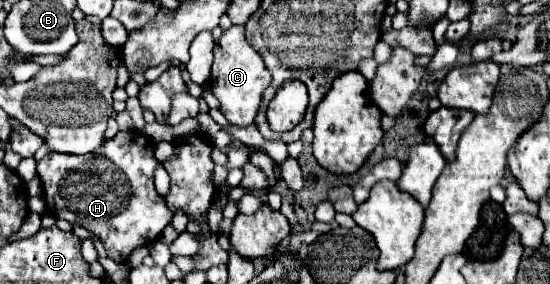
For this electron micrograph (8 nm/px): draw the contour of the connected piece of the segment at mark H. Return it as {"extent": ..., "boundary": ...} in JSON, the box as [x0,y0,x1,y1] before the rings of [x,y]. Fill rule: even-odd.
{"extent":[38,130,174,264],"boundary":[[[136,130],[118,132],[112,140],[106,140],[96,150],[96,154],[102,158],[108,158],[114,164],[114,170],[110,172],[74,172],[74,168],[78,170],[80,166],[84,170],[84,156],[72,156],[72,154],[50,152],[46,158],[42,158],[38,162],[38,178],[42,180],[42,198],[46,200],[48,212],[52,216],[68,220],[70,224],[78,224],[94,232],[96,236],[100,236],[108,258],[112,258],[116,264],[124,264],[134,248],[144,246],[144,244],[150,246],[162,234],[162,230],[172,222],[174,214],[166,210],[164,198],[154,188],[154,168],[158,160],[154,158],[154,144],[146,136],[142,136]]]}

